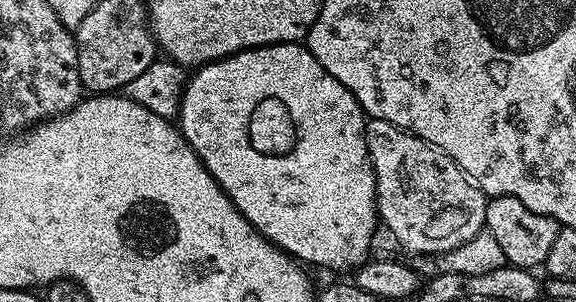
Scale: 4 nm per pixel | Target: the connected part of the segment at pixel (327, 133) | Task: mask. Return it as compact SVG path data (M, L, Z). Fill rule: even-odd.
M287 43L284 45L262 45L258 49L245 49L230 57L221 57L219 61L209 61L207 65L197 66L189 74L186 90L182 92L182 105L178 108L176 124L181 129L184 139L196 151L196 155L204 163L204 167L220 183L222 190L230 196L232 203L252 223L252 227L260 235L264 235L277 249L289 253L295 261L307 266L319 265L322 269L357 270L371 256L370 244L374 241L374 228L379 228L378 196L376 195L376 179L374 168L370 162L370 152L366 142L367 116L362 112L360 103L312 55L302 43Z

